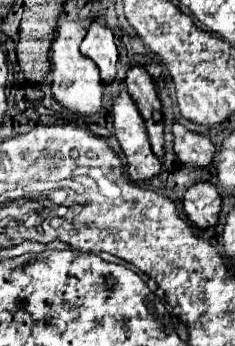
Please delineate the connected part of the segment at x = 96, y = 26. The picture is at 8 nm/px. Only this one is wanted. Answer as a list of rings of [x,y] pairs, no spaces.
[[[100,21],[90,23],[90,29],[80,45],[80,53],[96,63],[96,67],[100,69],[102,85],[110,85],[114,81],[118,51],[112,31],[106,29]]]

